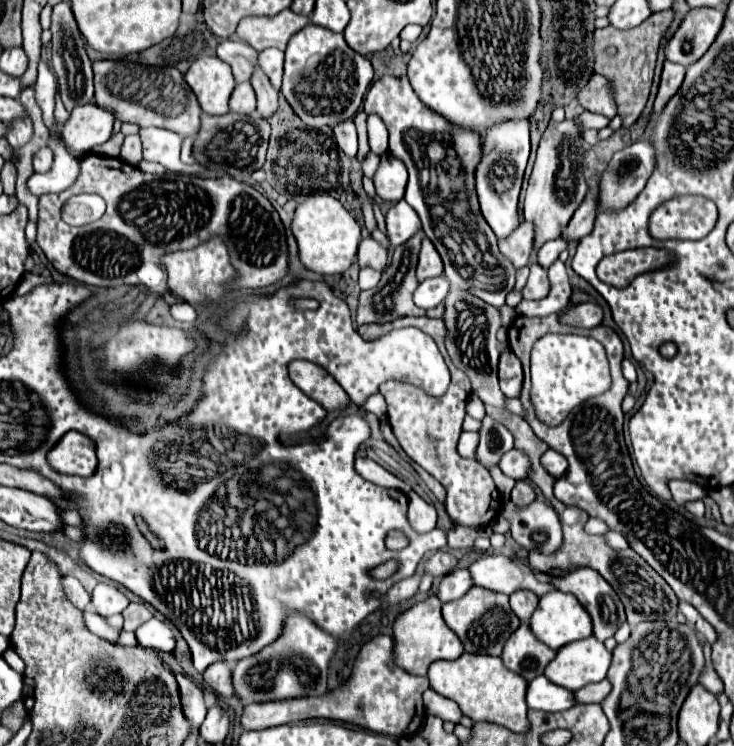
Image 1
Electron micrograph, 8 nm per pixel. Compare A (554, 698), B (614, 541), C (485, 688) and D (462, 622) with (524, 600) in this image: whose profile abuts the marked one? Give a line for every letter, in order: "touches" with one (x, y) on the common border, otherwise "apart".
A: apart
B: apart
C: apart
D: touches (512, 610)

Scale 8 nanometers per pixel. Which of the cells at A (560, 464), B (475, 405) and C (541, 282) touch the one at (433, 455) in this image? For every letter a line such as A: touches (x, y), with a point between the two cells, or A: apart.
A: apart
B: touches (466, 403)
C: apart

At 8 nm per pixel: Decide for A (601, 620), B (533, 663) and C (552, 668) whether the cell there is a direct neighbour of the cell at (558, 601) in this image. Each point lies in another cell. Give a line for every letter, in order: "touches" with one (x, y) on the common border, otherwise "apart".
A: touches (581, 606)
B: touches (538, 638)
C: touches (573, 641)

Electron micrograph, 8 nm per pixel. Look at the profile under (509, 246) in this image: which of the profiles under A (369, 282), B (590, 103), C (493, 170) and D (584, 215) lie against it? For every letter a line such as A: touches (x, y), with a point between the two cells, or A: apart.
A: apart
B: apart
C: touches (510, 234)
D: apart

